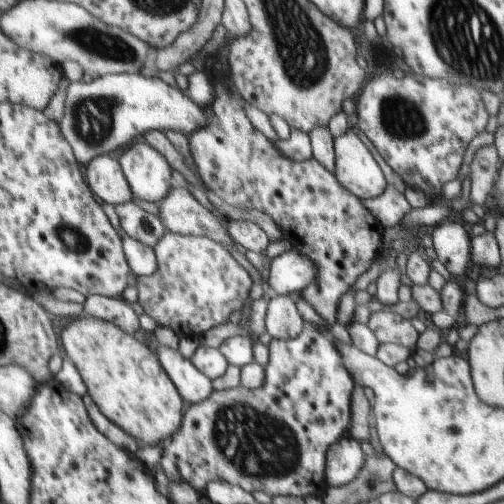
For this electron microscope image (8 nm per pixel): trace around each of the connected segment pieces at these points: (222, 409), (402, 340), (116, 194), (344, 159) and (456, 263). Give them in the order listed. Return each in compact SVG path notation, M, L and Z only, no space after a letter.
M307 327L300 336L295 339L278 339L273 338L269 344L271 359L267 365L267 382L262 388L258 390L250 390L242 386L235 390L216 390L208 400L198 402L198 404L191 404L190 410L186 412L185 426L182 426L182 432L178 432L176 436L166 445L166 454L160 462L160 468L164 470L170 482L190 482L198 492L207 494L209 486L214 481L226 480L230 484L242 486L247 492L264 492L270 497L283 495L308 498L308 496L320 496L324 488L329 488L326 476L327 457L329 451L338 442L343 441L350 436L353 427L353 399L354 399L354 378L348 366L346 366L345 358L338 348L338 344L330 338L325 336L318 330Z
M380 310L370 314L367 326L374 332L379 343L395 343L414 352L418 332L402 316L388 310Z
M114 154L98 156L87 166L87 177L94 193L108 204L123 205L134 200L134 190Z
M350 130L337 138L335 146L340 182L360 199L380 196L386 189L386 180L366 144Z
M456 218L437 224L432 234L438 260L444 264L450 276L461 281L466 279L471 260L470 234L469 226Z

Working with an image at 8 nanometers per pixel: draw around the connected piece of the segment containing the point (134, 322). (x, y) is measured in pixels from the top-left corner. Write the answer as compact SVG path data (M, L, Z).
M91 295L87 298L85 306L89 316L112 322L129 334L138 334L142 330L138 312L125 300L104 295Z

